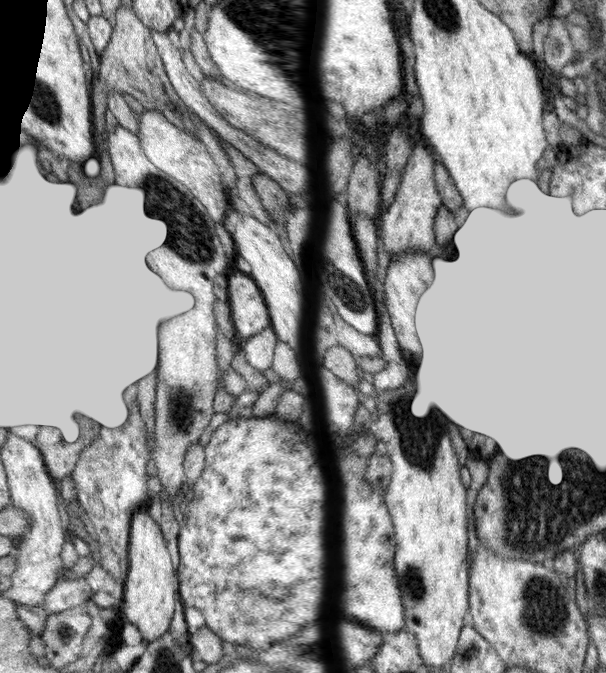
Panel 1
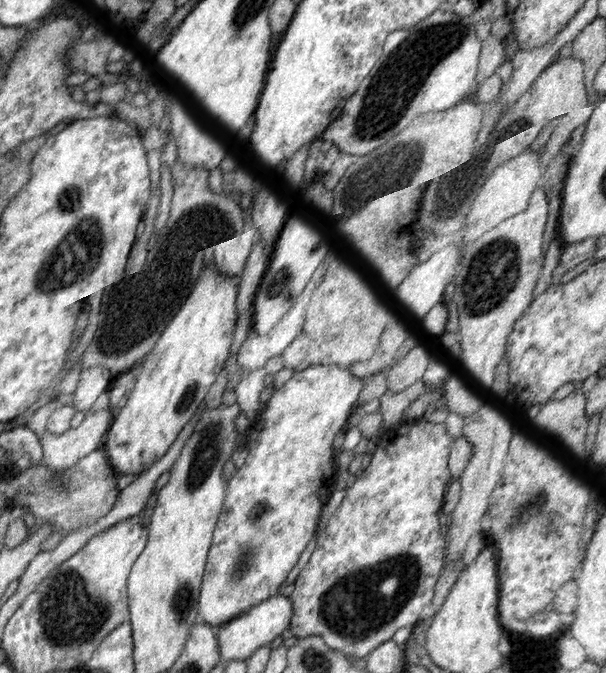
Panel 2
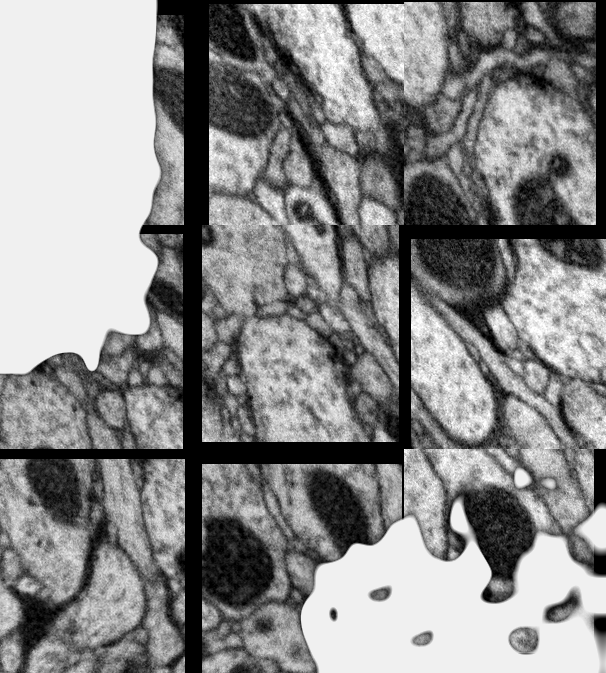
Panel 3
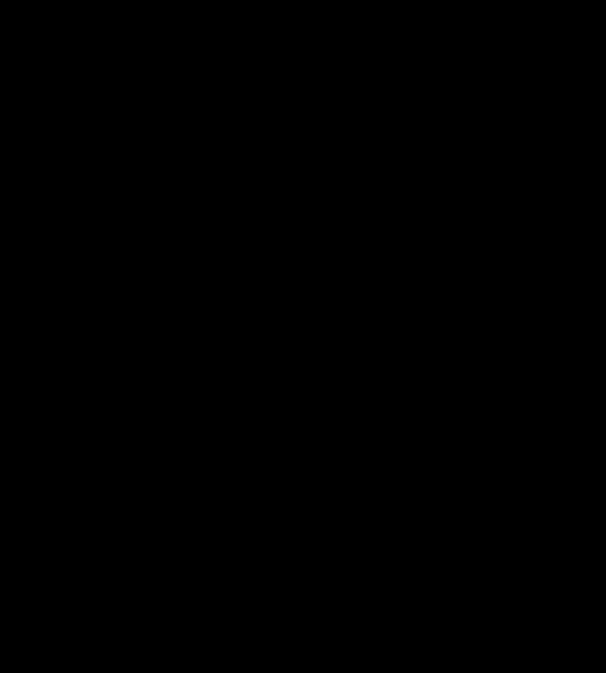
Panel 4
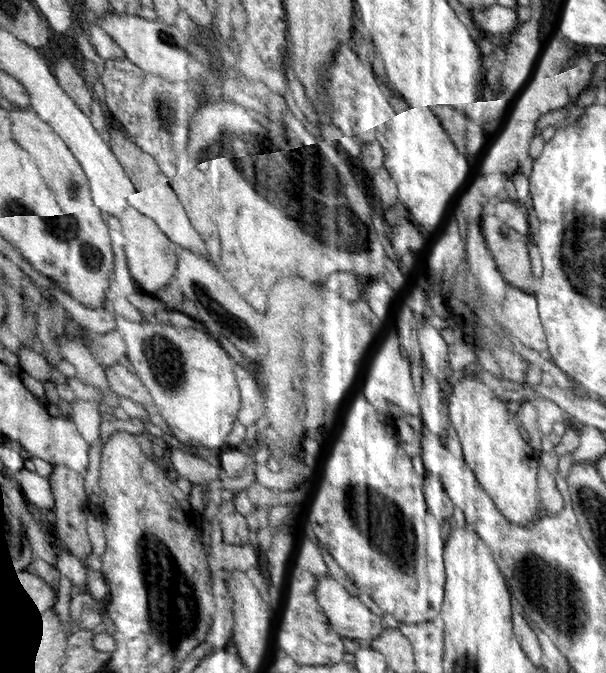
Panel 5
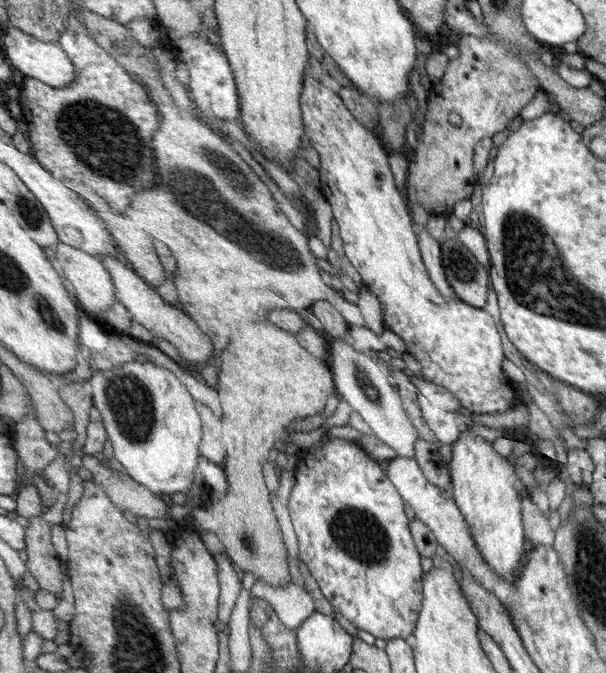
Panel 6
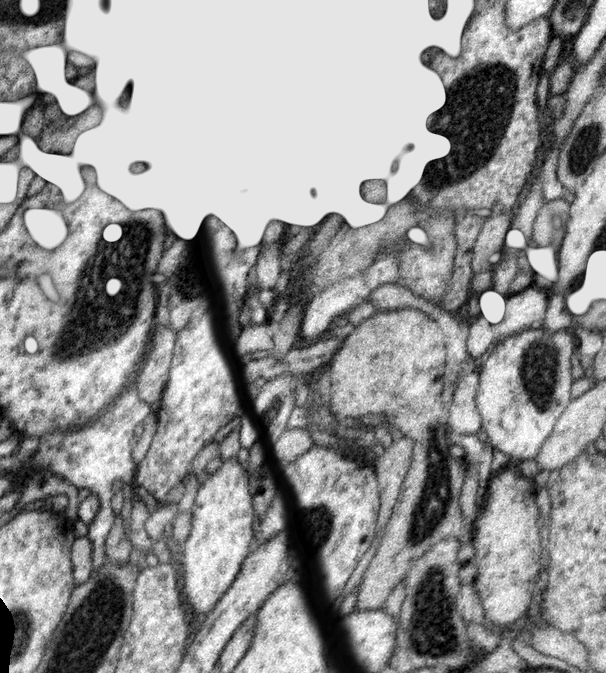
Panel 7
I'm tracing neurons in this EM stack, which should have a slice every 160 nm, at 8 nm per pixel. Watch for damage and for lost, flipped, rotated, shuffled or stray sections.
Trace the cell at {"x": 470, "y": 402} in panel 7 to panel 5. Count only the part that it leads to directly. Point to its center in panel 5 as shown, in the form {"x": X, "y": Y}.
{"x": 252, "y": 407}

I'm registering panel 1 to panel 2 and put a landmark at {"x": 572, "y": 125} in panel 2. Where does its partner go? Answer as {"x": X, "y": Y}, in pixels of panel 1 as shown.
{"x": 96, "y": 70}

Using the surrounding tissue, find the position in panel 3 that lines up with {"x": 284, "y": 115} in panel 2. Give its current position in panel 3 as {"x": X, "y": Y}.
{"x": 320, "y": 36}

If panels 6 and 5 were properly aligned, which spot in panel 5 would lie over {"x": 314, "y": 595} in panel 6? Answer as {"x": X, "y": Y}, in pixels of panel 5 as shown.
{"x": 318, "y": 555}

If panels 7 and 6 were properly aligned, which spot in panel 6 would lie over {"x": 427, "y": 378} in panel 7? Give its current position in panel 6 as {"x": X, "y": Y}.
{"x": 237, "y": 395}

